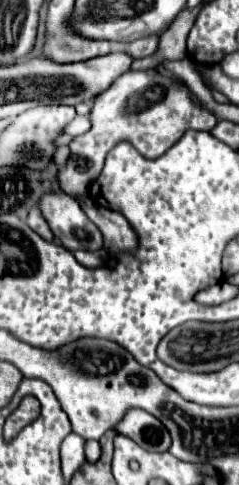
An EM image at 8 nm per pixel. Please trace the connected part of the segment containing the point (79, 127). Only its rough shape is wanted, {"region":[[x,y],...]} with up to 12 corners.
{"region":[[77,116],[69,126],[65,134],[79,136],[87,132],[89,118]]}

